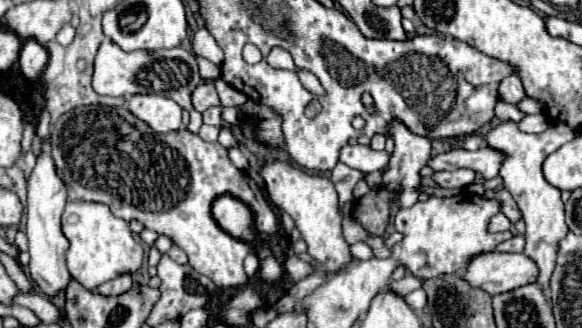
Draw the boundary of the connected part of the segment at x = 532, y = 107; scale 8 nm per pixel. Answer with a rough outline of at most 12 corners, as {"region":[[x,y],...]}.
{"region":[[524,98],[524,114],[543,114],[544,104],[534,102],[532,98]]}

